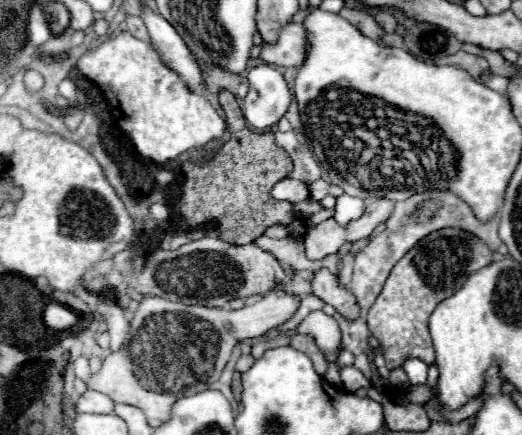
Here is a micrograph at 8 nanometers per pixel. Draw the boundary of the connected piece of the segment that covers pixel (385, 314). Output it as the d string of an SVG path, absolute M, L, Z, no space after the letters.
M440 229L420 239L392 269L382 293L368 313L370 333L382 343L386 367L398 369L404 359L420 357L428 365L434 363L432 339L428 333L428 317L432 311L456 291L460 291L468 275L492 263L492 251L472 233L462 229Z

